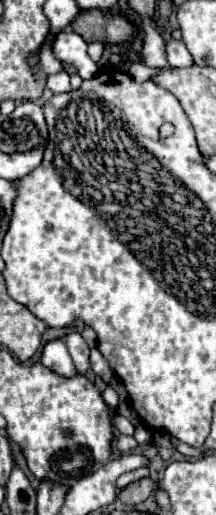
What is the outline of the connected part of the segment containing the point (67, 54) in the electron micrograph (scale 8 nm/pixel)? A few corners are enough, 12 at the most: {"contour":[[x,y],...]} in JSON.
{"contour":[[59,32],[53,56],[77,68],[83,80],[97,74],[87,42],[75,32]]}

